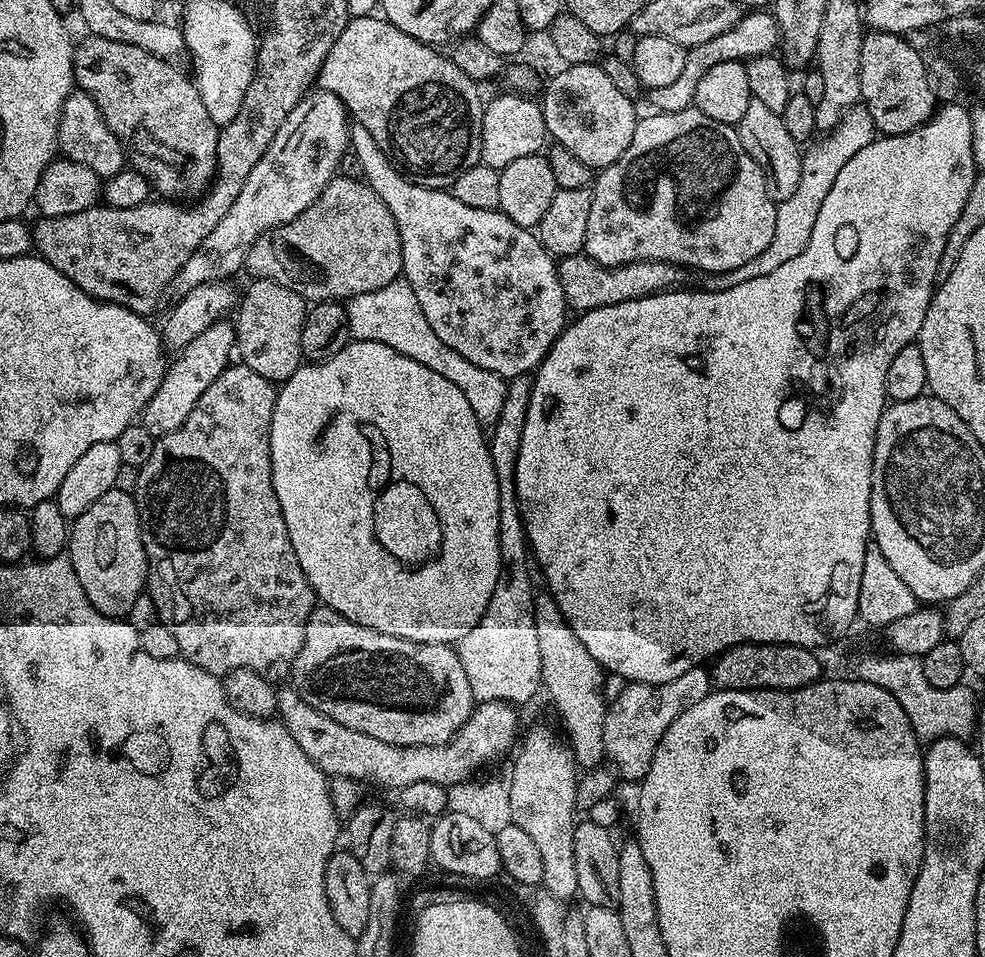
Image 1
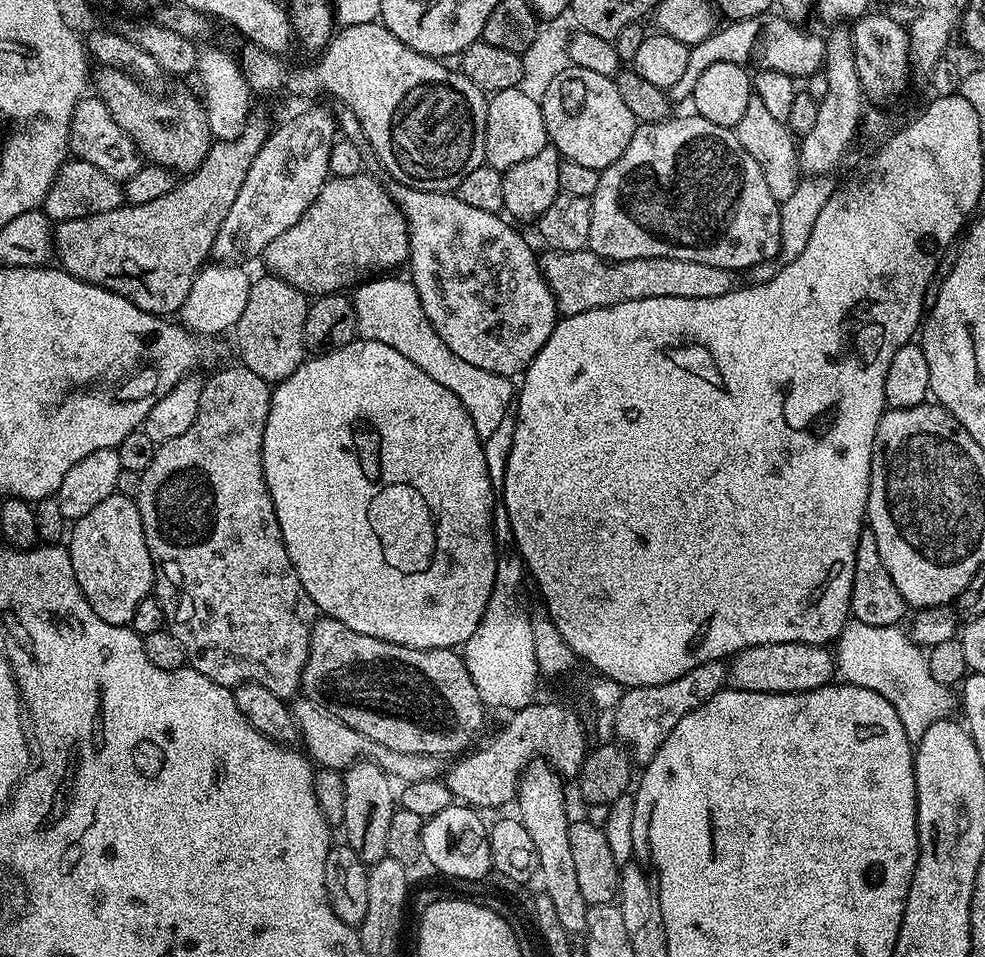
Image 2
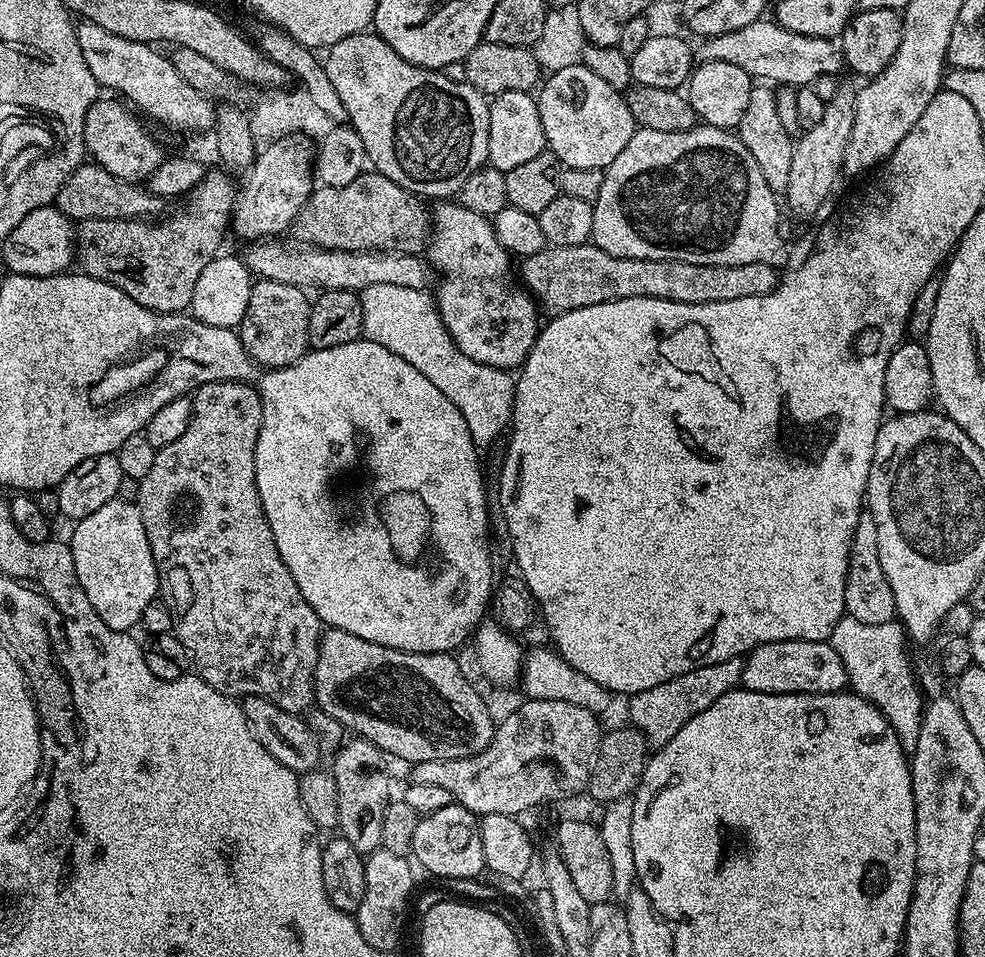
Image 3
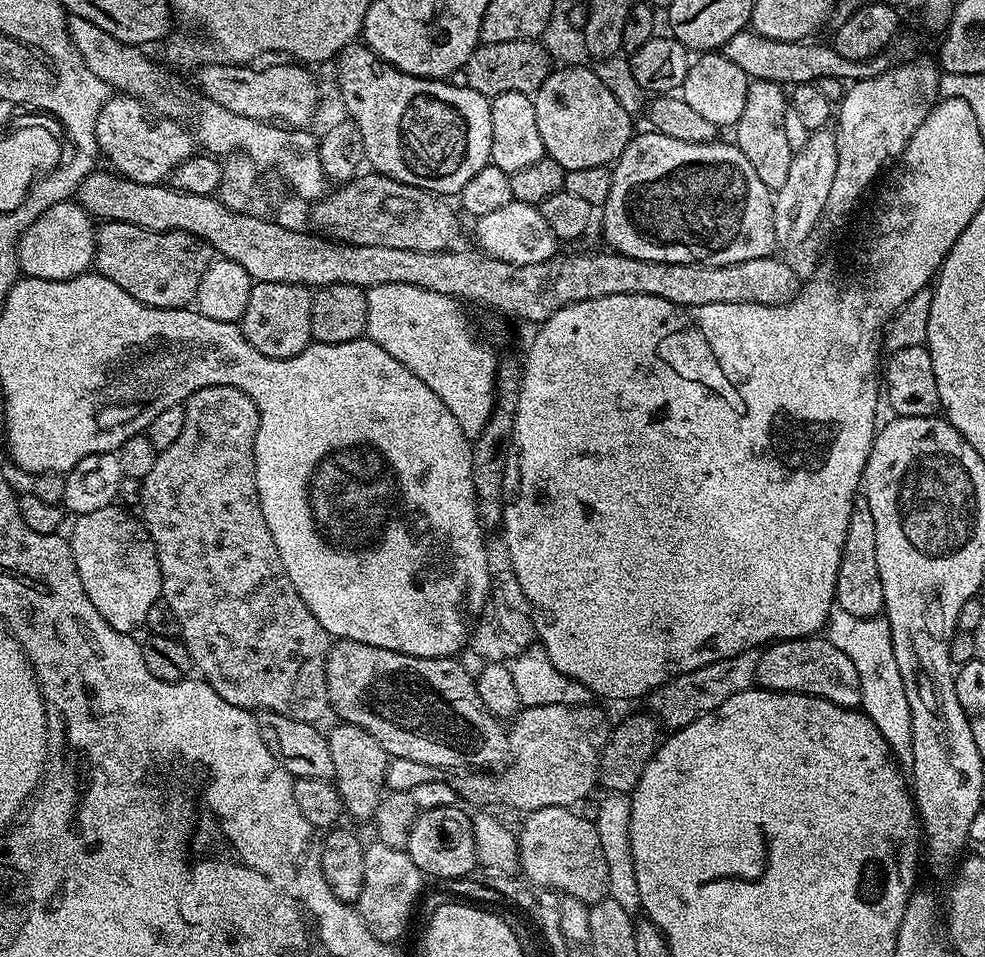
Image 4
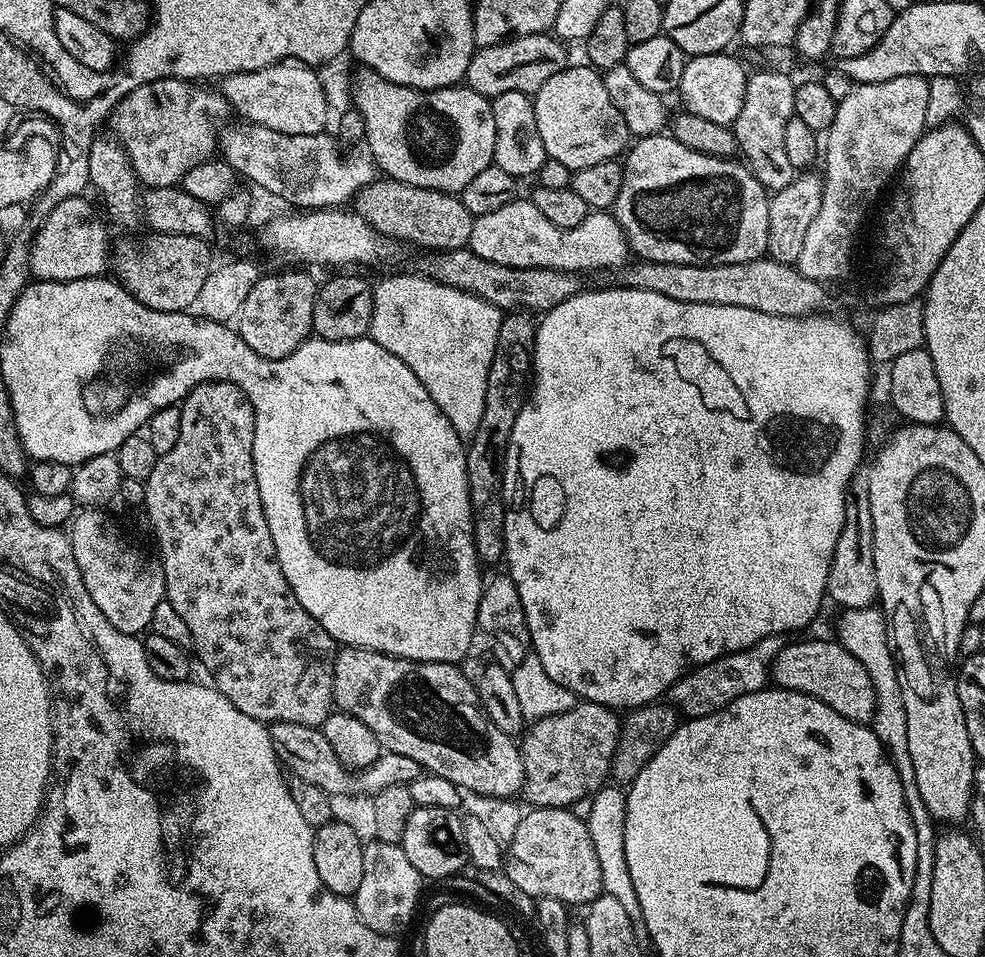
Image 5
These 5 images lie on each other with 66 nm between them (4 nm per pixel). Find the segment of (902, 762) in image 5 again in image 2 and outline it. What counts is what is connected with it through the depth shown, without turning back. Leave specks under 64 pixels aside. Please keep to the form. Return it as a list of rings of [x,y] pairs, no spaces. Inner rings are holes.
[[[851,619],[836,639],[834,655],[839,677],[845,683],[873,690],[886,698],[897,711],[906,736],[917,744],[935,721],[947,719],[955,706],[957,709],[958,700],[947,685],[934,681],[927,653],[902,629],[897,625],[871,626]]]

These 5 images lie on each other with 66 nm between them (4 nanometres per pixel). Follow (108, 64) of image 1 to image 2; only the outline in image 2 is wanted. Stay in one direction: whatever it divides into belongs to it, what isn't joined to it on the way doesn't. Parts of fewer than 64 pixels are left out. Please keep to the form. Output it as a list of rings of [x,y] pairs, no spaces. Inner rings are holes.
[[[97,67],[96,80],[94,76],[94,92],[102,102],[106,102],[106,110],[110,110],[110,116],[122,130],[136,143],[136,149],[140,151],[141,157],[147,163],[157,164],[167,168],[173,174],[191,174],[206,158],[208,149],[213,143],[214,137],[208,129],[208,116],[204,112],[203,103],[196,100],[188,92],[176,92],[173,96],[155,96],[147,92],[145,85],[126,71],[118,68]]]

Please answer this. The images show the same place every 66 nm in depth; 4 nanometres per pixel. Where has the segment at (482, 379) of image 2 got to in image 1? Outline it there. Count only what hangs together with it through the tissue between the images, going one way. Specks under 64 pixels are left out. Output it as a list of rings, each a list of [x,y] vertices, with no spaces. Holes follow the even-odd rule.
[[[401,278],[390,282],[390,286],[382,286],[382,290],[352,296],[344,304],[344,309],[352,340],[382,342],[382,346],[390,346],[390,350],[398,350],[398,354],[406,354],[406,358],[414,358],[414,362],[430,366],[430,370],[442,374],[442,378],[454,382],[454,386],[462,390],[480,424],[491,426],[498,422],[502,402],[506,402],[508,380],[490,370],[482,370],[482,366],[474,366],[474,362],[466,362],[458,350],[450,350],[450,346],[434,334],[430,322],[426,322],[426,314],[422,314],[422,306],[418,306],[418,298],[407,280]]]

